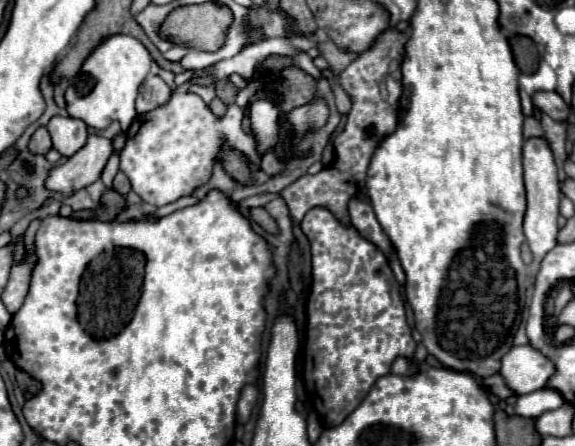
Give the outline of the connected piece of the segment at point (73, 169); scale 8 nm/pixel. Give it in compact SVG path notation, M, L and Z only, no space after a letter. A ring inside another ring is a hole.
M90 136L74 156L50 170L46 178L46 188L62 196L72 196L74 192L90 186L100 178L110 156L112 140L102 136Z

